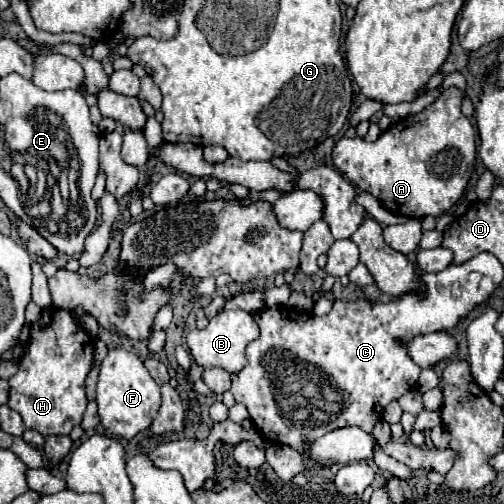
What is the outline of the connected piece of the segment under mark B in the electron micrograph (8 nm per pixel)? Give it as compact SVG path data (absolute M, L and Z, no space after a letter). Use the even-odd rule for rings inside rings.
M230 310L230 312L220 312L216 318L210 320L208 328L204 330L192 330L186 338L190 354L196 364L202 368L212 368L220 366L226 372L234 374L240 372L248 362L246 362L246 346L258 338L258 324L254 322L254 316L246 310Z

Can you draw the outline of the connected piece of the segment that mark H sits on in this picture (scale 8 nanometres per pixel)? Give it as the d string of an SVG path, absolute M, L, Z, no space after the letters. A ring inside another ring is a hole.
M50 306L42 312L42 318L30 330L30 342L20 370L10 378L10 408L16 410L26 428L36 428L42 436L70 434L80 424L86 410L84 380L92 368L94 340L82 330L82 326L70 316L68 310Z

